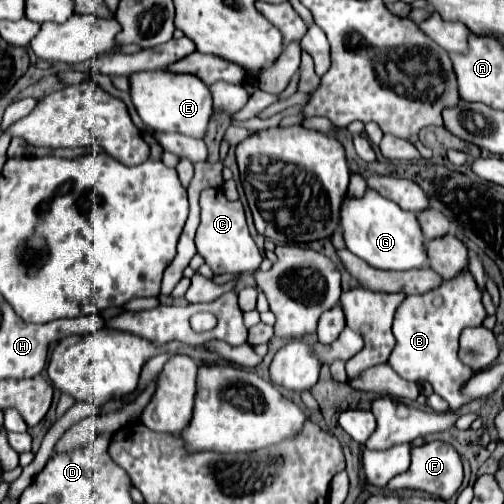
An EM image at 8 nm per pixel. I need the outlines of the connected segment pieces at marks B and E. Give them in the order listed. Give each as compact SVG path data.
M469 272L455 280L443 280L443 284L435 292L427 292L427 296L407 296L393 320L397 344L387 364L409 382L429 382L433 392L447 400L451 410L459 410L473 402L471 396L463 394L463 388L475 374L459 358L459 336L463 328L481 326L485 318L487 312L481 302L481 292Z
M163 70L137 72L131 76L131 100L141 120L155 132L177 132L203 140L213 114L213 98L209 88L197 76L179 76Z

